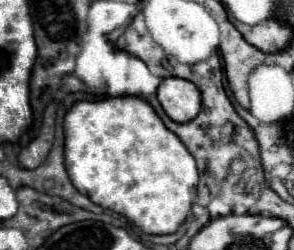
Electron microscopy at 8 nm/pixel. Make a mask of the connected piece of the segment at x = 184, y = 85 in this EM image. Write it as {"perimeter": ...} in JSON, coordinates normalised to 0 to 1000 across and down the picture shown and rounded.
{"perimeter":[[[558,312],[537,344],[537,400],[592,488],[639,488],[680,448],[687,384],[660,328],[626,312]]]}

